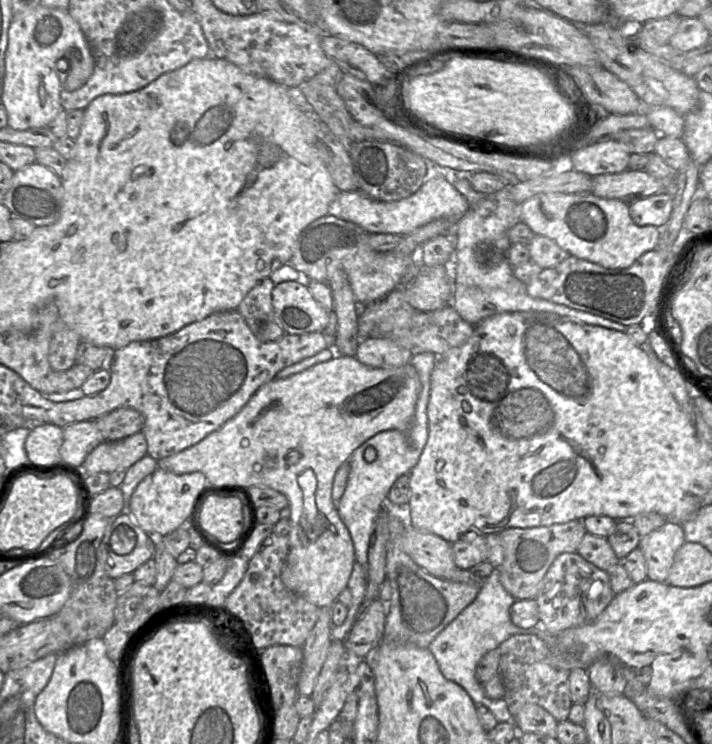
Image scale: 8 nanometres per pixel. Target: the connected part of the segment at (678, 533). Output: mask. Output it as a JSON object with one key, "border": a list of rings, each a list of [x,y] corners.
{"border":[[[667,520],[659,529],[640,537],[638,547],[645,557],[648,579],[667,582],[675,554],[686,542],[681,525]]]}

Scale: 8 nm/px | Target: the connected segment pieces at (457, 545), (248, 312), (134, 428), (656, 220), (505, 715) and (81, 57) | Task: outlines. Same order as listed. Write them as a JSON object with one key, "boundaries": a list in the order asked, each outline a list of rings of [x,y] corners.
{"boundaries":[[[[468,533],[452,543],[451,546],[454,562],[460,569],[470,569],[487,560],[485,535]]],[[[270,277],[257,283],[237,307],[252,333],[263,342],[273,342],[285,333],[277,323],[272,306],[275,284]]],[[[129,407],[115,409],[96,420],[103,441],[116,441],[140,432],[144,425],[144,416]]],[[[669,193],[655,194],[628,205],[630,216],[636,225],[662,227],[671,215],[673,197]]],[[[494,567],[492,573],[482,578],[482,586],[474,601],[449,623],[430,643],[428,649],[433,654],[443,676],[460,685],[476,705],[483,705],[495,716],[498,723],[512,721],[505,700],[488,698],[475,677],[475,670],[481,658],[490,650],[496,649],[510,636],[533,634],[551,648],[556,648],[556,636],[549,634],[541,625],[528,629],[520,628],[511,621],[510,609],[516,600],[503,587],[499,571]]],[[[39,5],[30,11],[13,16],[8,29],[1,96],[1,104],[7,111],[8,127],[14,130],[43,128],[57,116],[62,110],[58,63],[61,58],[69,54],[72,66],[65,88],[73,91],[80,88],[92,75],[94,58],[85,35],[68,10]]]]}

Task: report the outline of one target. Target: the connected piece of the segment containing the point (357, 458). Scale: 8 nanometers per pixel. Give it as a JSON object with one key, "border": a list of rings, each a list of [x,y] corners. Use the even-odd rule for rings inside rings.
{"border":[[[431,352],[414,353],[410,364],[418,372],[421,390],[416,403],[413,425],[408,435],[392,429],[377,433],[356,448],[348,459],[349,476],[345,491],[337,503],[338,514],[349,531],[355,552],[355,563],[347,583],[352,596],[363,602],[367,588],[368,549],[379,513],[387,502],[393,483],[402,475],[409,474],[417,464],[428,439],[427,405],[430,398],[430,377],[438,356]],[[368,447],[375,448],[377,456],[373,462],[364,459]]]}

